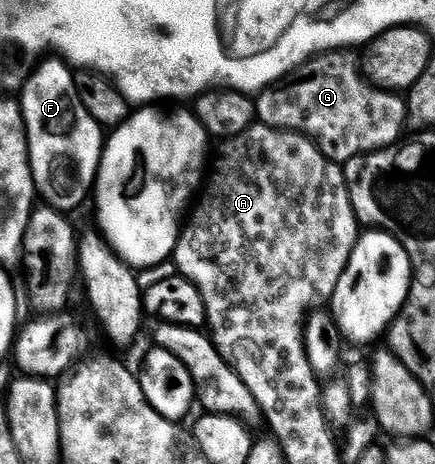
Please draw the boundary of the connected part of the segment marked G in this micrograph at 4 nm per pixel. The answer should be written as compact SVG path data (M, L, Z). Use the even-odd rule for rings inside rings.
M324 52L298 66L296 70L258 91L254 99L255 116L262 125L275 130L289 130L293 134L303 134L315 143L328 163L347 162L350 158L366 156L376 150L394 147L399 133L404 133L407 125L407 109L404 99L398 93L374 88L361 75L357 62L346 58L343 52Z

